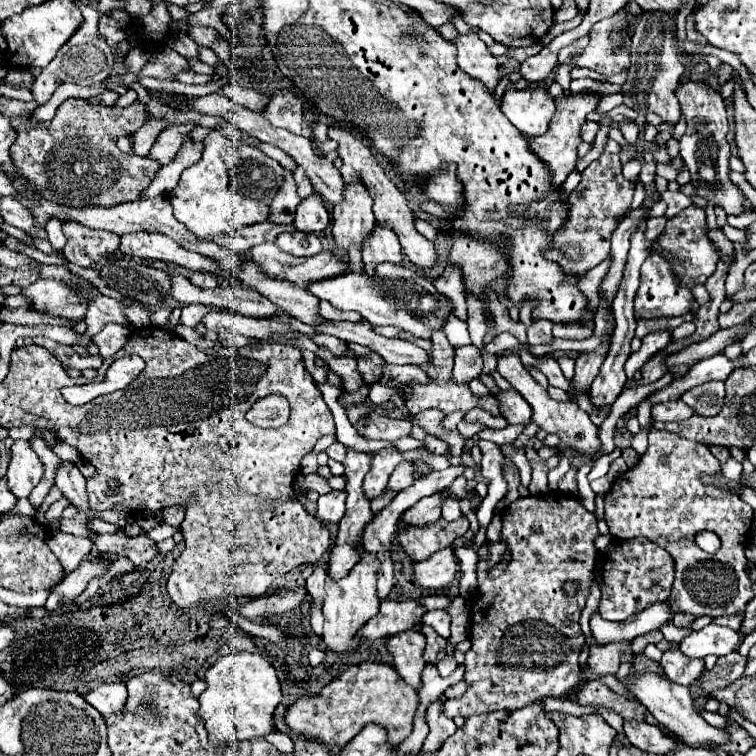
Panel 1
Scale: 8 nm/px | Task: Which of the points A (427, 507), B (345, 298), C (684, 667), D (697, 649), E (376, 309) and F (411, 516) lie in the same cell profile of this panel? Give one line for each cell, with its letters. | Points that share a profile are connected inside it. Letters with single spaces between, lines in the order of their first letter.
A F
B E
C
D

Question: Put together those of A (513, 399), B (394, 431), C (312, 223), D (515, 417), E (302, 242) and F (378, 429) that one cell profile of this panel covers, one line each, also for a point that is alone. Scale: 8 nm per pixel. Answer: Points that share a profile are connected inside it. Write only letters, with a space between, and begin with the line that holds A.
A D
B F
C
E

